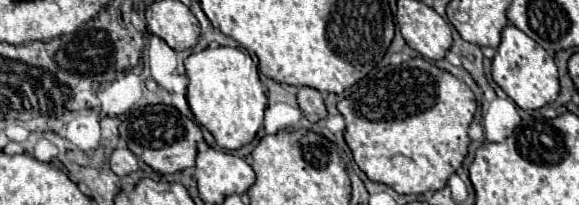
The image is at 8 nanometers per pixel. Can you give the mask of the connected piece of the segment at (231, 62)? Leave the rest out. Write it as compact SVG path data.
M207 46L187 56L185 68L189 78L187 102L197 122L207 128L225 150L237 150L249 144L263 128L263 112L267 108L267 96L251 56L239 48Z

